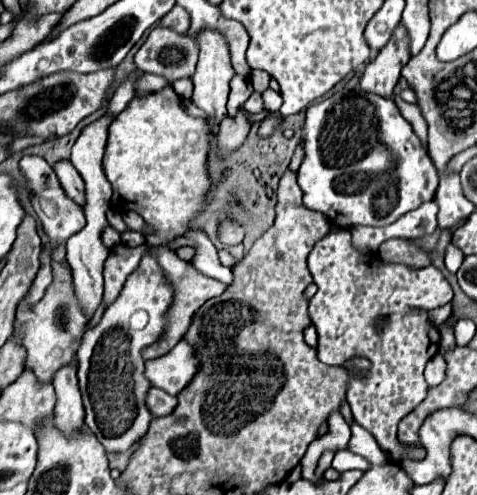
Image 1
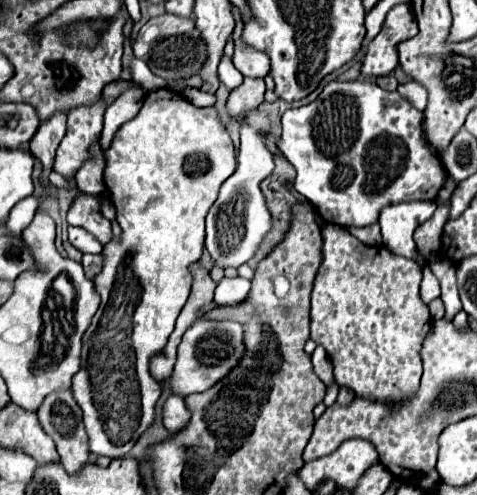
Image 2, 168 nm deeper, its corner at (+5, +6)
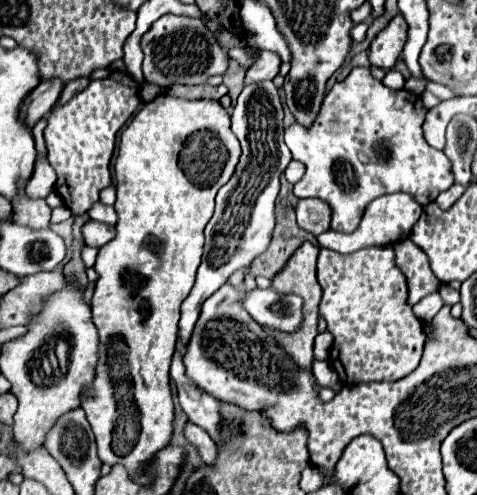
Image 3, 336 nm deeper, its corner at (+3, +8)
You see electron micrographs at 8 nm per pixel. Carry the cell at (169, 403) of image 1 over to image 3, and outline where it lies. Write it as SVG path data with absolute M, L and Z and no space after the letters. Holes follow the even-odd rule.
M187 422L185 428L183 428L183 434L185 434L185 438L197 448L197 454L201 456L203 462L207 462L207 464L213 464L213 462L215 462L217 446L213 444L211 436L209 436L203 428L199 428L199 426Z

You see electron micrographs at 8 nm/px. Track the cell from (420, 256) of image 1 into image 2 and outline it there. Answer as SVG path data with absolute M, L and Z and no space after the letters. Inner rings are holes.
M437 204L435 214L415 230L415 244L427 258L437 256L441 244L441 230L449 220L449 208L449 204Z

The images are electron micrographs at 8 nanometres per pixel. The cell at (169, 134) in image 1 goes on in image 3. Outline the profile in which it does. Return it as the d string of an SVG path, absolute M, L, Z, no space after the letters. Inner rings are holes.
M159 94L155 100L143 104L143 108L133 116L133 120L127 124L127 128L121 132L121 140L119 140L119 154L117 154L117 160L115 160L115 182L117 182L117 202L115 202L115 210L117 210L117 216L119 216L119 222L117 222L117 234L111 242L107 242L103 248L99 248L99 254L97 254L97 262L95 262L95 272L99 274L97 282L95 282L95 292L93 292L93 298L91 298L91 310L93 310L93 322L99 330L99 338L101 342L109 348L109 354L107 356L99 356L99 362L97 362L97 368L95 368L95 378L89 386L91 394L83 394L81 396L81 408L85 410L87 414L87 420L93 428L93 434L95 434L95 440L97 440L97 450L99 450L99 458L101 462L113 466L113 464L123 464L127 466L127 470L135 470L137 466L143 466L147 464L153 454L161 448L165 448L171 440L171 432L173 432L173 400L171 400L171 388L169 388L169 364L171 364L171 356L173 356L173 350L175 350L175 342L177 342L177 324L179 324L179 306L181 302L189 296L191 288L193 288L193 282L195 282L195 272L201 264L201 256L203 256L203 230L209 222L209 218L213 216L213 208L215 208L215 194L217 190L233 176L235 172L235 166L239 162L239 156L241 156L241 146L239 146L239 140L237 136L233 136L231 132L231 126L229 126L229 114L227 110L217 102L217 100L185 100L185 98L175 98L175 96L169 96L169 94ZM191 140L191 146L195 146L197 142L197 150L191 152L191 178L185 174L185 158L183 158L183 150L187 148Z

